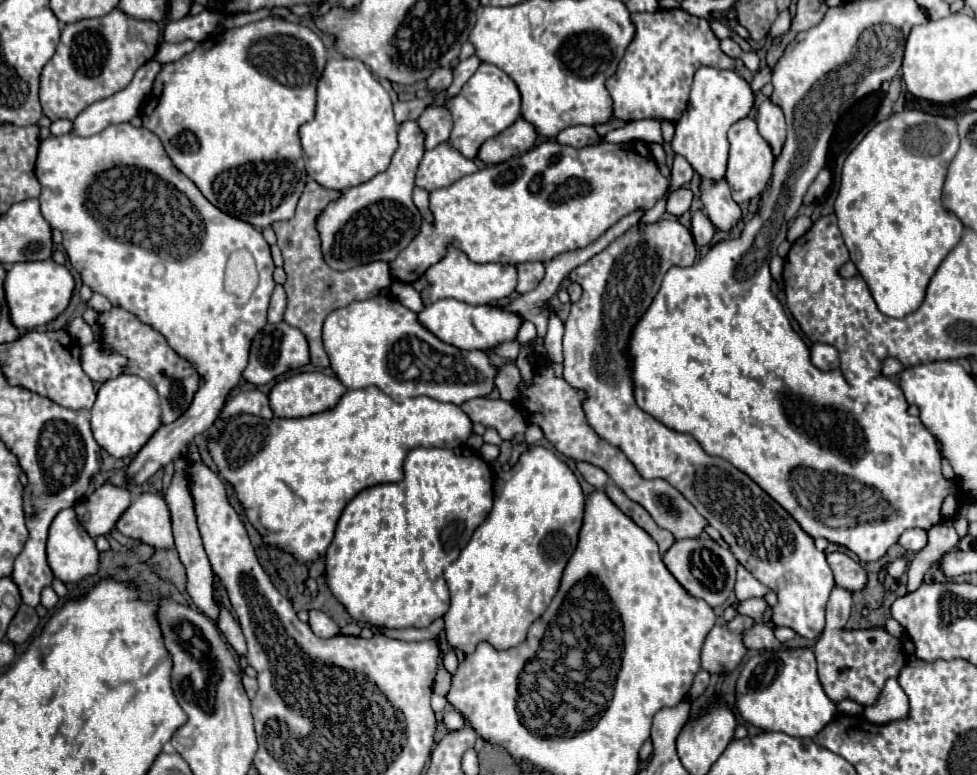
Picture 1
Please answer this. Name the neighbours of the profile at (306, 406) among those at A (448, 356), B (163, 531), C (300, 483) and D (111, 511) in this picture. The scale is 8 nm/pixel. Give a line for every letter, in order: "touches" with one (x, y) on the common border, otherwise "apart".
A: touches (340, 380)
B: apart
C: touches (313, 413)
D: apart

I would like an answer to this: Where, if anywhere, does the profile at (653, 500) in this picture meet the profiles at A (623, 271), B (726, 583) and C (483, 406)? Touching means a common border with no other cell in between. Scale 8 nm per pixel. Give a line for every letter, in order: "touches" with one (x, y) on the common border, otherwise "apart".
A: touches (626, 454)
B: touches (690, 538)
C: touches (520, 414)

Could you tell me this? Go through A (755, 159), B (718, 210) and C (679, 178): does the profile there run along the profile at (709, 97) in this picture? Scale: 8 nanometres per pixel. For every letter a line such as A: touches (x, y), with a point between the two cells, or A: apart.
A: touches (729, 143)
B: touches (712, 180)
C: touches (686, 161)

